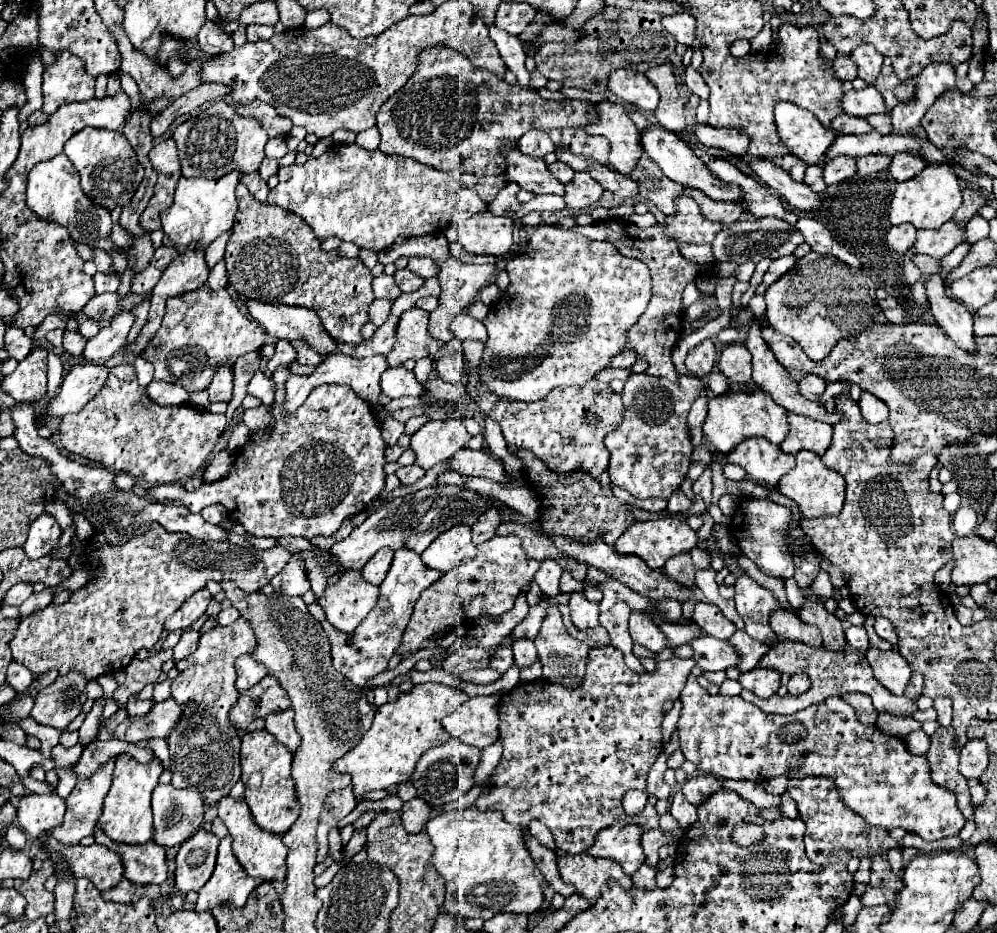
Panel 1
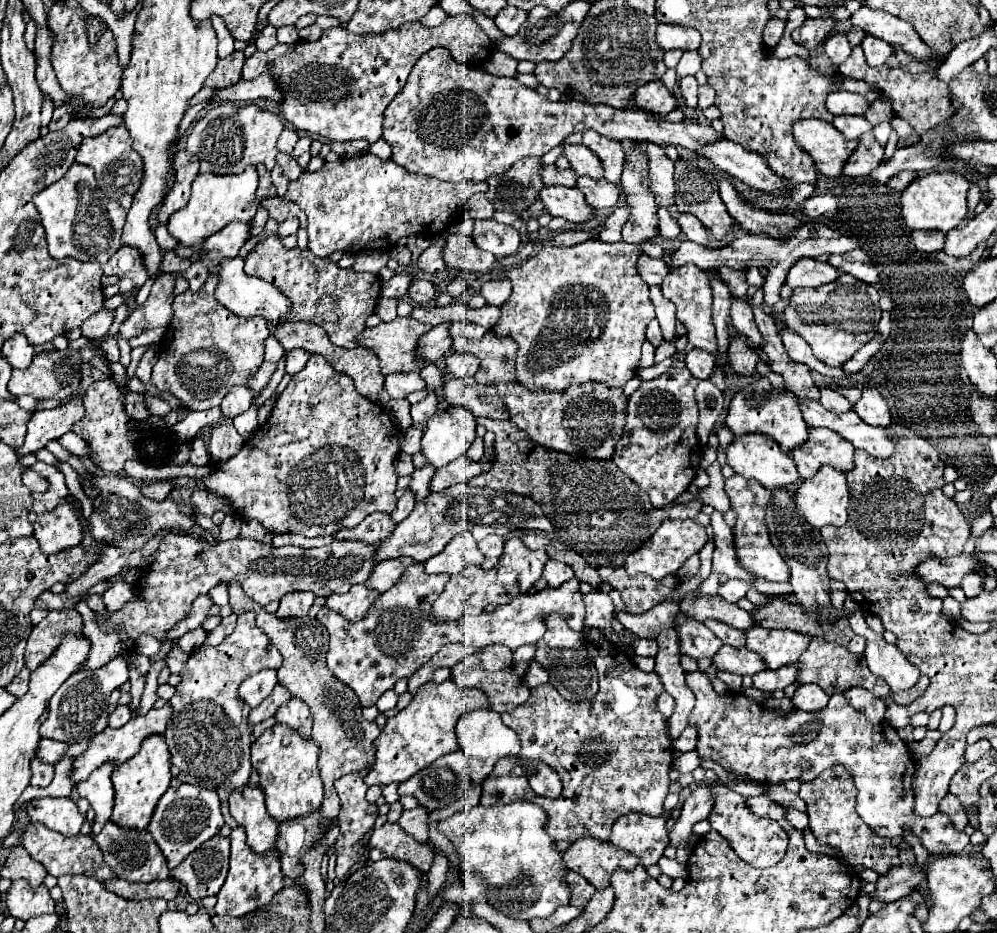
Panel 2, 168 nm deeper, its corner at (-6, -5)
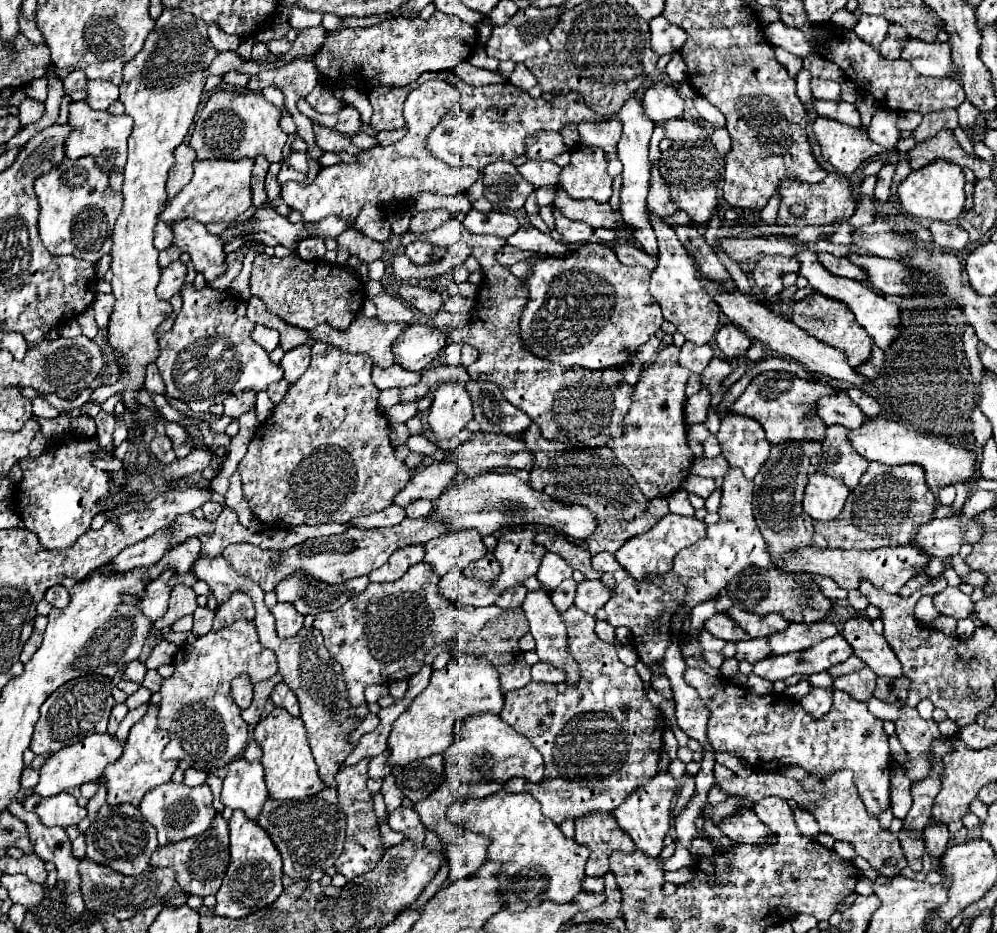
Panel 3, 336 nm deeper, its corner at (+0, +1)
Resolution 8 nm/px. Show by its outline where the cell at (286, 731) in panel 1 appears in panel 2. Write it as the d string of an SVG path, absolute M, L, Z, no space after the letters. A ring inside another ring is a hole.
M292 697L290 703L282 705L282 707L276 711L276 721L290 725L292 729L300 731L300 735L306 735L306 737L308 737L310 731L312 731L310 711L308 711L306 703L302 703L298 697Z

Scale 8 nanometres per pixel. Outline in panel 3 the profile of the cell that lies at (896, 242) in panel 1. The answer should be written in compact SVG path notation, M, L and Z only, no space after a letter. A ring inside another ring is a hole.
M932 221L930 223L930 233L932 233L932 243L948 249L948 251L962 251L968 243L968 233L960 229L958 223L942 223L942 221Z

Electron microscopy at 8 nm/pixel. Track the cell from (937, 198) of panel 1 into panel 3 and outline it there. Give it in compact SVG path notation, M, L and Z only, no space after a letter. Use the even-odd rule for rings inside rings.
M934 161L922 169L912 171L904 183L898 187L898 197L906 213L914 219L938 219L938 221L956 221L964 213L964 173L958 165L948 161Z

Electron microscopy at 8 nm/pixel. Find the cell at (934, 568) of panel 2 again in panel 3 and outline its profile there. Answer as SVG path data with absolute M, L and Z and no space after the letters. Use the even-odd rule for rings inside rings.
M902 545L902 547L882 547L876 551L842 551L842 549L800 549L792 553L792 557L784 557L784 561L774 561L778 567L784 571L810 571L818 575L828 575L832 577L842 589L858 589L858 579L864 577L872 581L876 587L888 591L888 593L898 593L908 579L926 573L930 555L920 551L920 547L914 545Z

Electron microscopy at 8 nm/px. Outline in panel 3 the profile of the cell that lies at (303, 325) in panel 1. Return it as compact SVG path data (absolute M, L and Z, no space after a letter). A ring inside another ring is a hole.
M184 219L172 227L174 243L190 253L196 271L206 277L206 283L214 283L226 273L226 251L218 235L210 235L204 225L192 219Z

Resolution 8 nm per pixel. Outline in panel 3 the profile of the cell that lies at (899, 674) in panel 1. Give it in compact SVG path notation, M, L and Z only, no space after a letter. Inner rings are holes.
M856 615L844 623L842 635L854 649L854 655L858 655L876 675L884 677L902 677L902 665L884 639L884 635L878 635L872 629L872 621Z

